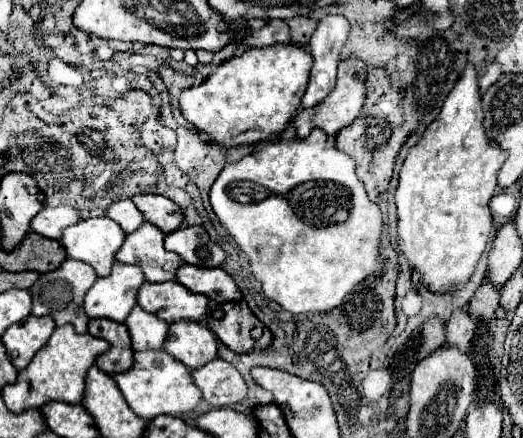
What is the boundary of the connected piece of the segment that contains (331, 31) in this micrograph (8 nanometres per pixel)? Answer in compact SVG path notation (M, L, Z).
M325 16L309 40L313 68L301 108L313 108L333 90L341 48L349 36L349 20L345 16Z

